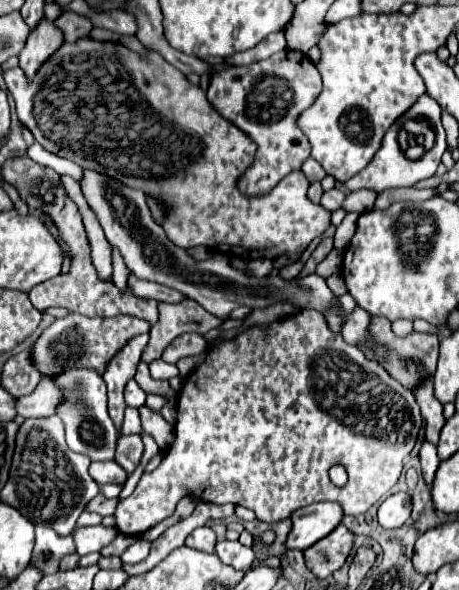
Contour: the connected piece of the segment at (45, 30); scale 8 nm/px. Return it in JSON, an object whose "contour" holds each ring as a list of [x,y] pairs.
{"contour":[[[42,17],[38,27],[32,29],[32,33],[28,35],[28,43],[20,53],[20,67],[24,69],[24,73],[34,75],[40,69],[40,65],[54,51],[60,49],[62,43],[64,43],[64,37],[60,35],[60,27],[56,27],[52,21]]]}

